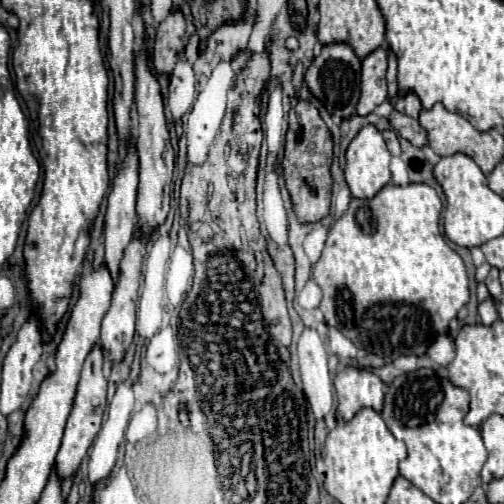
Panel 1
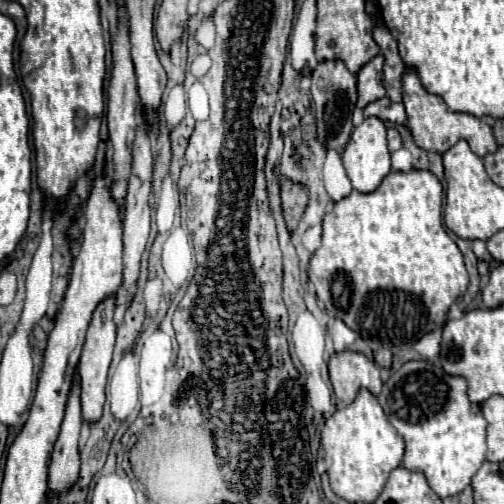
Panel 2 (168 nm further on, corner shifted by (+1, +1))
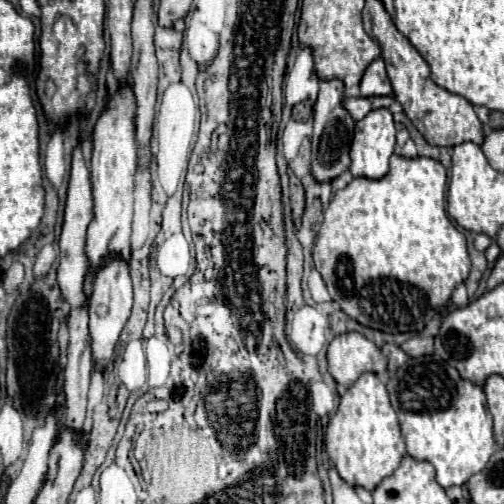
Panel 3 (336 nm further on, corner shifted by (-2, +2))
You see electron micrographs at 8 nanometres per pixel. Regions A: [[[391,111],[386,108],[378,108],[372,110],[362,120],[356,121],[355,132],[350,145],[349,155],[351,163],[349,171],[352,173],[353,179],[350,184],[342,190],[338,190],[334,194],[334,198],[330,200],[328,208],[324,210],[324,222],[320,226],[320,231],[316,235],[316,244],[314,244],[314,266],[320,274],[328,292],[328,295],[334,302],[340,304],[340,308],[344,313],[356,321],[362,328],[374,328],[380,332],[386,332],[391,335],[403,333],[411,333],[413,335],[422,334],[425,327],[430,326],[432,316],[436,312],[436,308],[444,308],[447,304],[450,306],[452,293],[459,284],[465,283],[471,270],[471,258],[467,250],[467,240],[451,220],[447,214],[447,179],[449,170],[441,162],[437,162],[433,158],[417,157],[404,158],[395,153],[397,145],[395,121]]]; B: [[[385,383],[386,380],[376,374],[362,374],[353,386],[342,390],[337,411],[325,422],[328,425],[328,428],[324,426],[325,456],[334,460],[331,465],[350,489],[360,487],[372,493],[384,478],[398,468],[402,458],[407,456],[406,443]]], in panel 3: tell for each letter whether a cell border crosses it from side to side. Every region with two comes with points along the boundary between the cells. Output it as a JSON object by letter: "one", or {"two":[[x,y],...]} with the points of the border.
{"A":{"two":[[394,152],[389,157],[388,171],[378,179],[353,177]]},"B":"one"}

